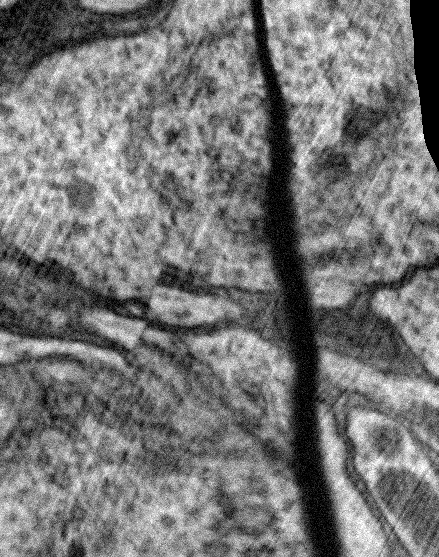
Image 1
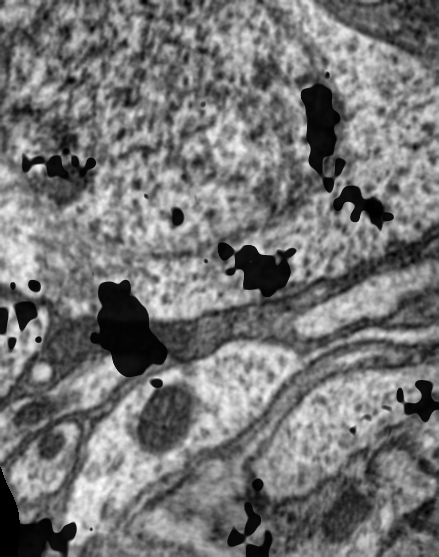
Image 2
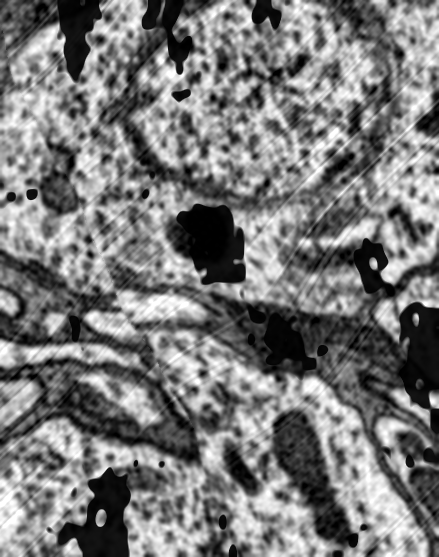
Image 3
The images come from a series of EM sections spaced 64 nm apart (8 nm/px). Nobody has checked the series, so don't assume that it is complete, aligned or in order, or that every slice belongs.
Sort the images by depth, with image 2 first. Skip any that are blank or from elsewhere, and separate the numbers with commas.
2, 1, 3

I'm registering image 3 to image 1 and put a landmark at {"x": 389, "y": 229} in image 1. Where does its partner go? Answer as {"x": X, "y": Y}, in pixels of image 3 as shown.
{"x": 390, "y": 233}

